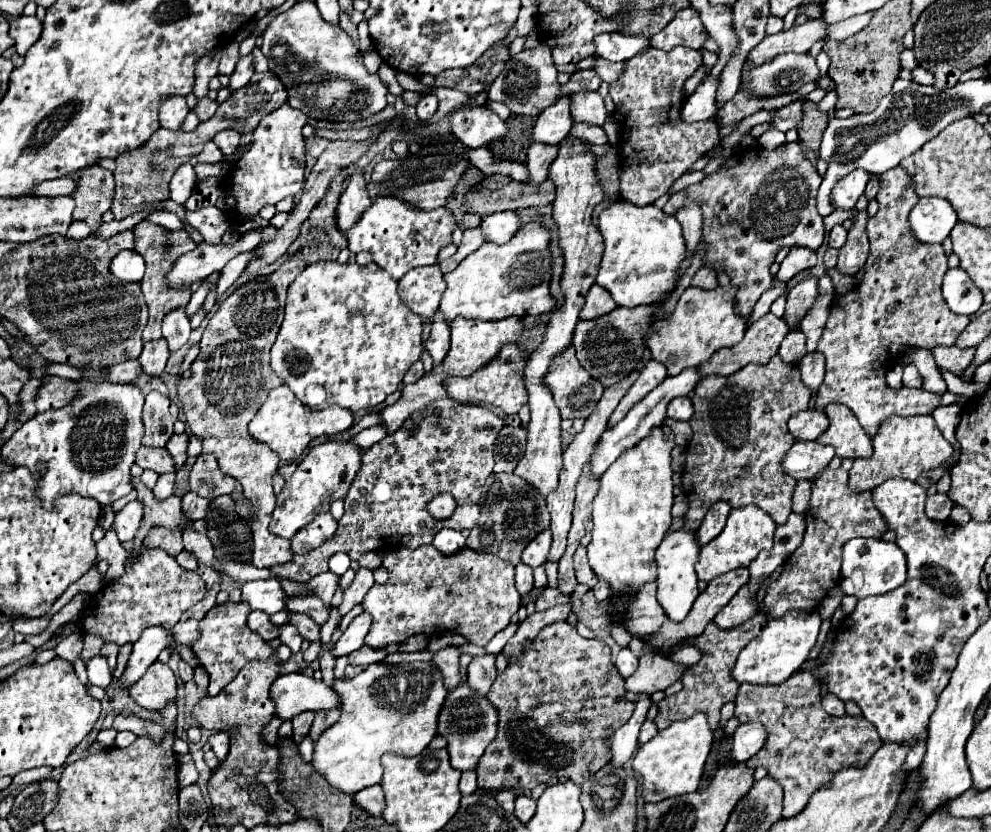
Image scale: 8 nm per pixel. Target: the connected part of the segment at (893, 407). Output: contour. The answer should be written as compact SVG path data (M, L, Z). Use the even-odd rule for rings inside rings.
M891 168L883 176L879 176L881 188L877 194L879 212L867 220L867 236L871 242L869 258L863 266L865 274L861 282L857 282L847 294L833 296L829 320L823 328L823 336L817 344L817 350L825 356L827 374L823 384L817 390L817 410L825 410L829 404L845 404L853 410L853 414L859 418L865 434L873 438L881 426L881 422L887 416L915 416L931 414L941 404L941 394L927 392L927 390L911 390L911 388L899 388L891 390L885 382L885 372L893 364L895 358L901 358L907 348L935 348L935 346L953 346L957 336L965 330L965 326L971 322L969 316L953 314L943 296L941 296L941 280L947 272L947 256L943 254L941 244L919 244L917 240L911 240L909 228L907 228L907 212L911 210L911 204L919 200L913 188L913 178L903 168Z

